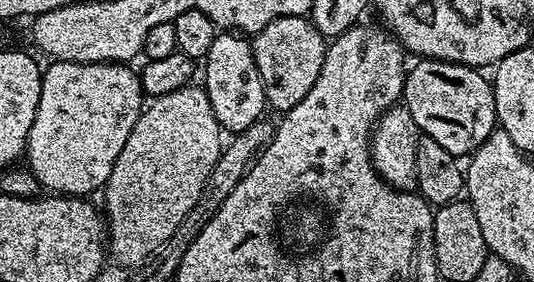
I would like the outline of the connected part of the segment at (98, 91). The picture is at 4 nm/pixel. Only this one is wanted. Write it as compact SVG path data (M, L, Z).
M52 61L47 65L49 67L45 66L42 71L44 80L38 101L38 113L34 117L34 125L30 125L30 133L28 134L26 166L29 171L34 173L34 177L38 177L41 188L69 197L88 197L91 196L91 191L99 192L103 188L104 182L110 177L110 169L114 165L118 153L122 153L122 145L126 145L126 137L130 137L130 129L134 129L141 111L146 106L144 87L140 84L139 74L135 70L131 71L131 66L122 63L58 63Z

